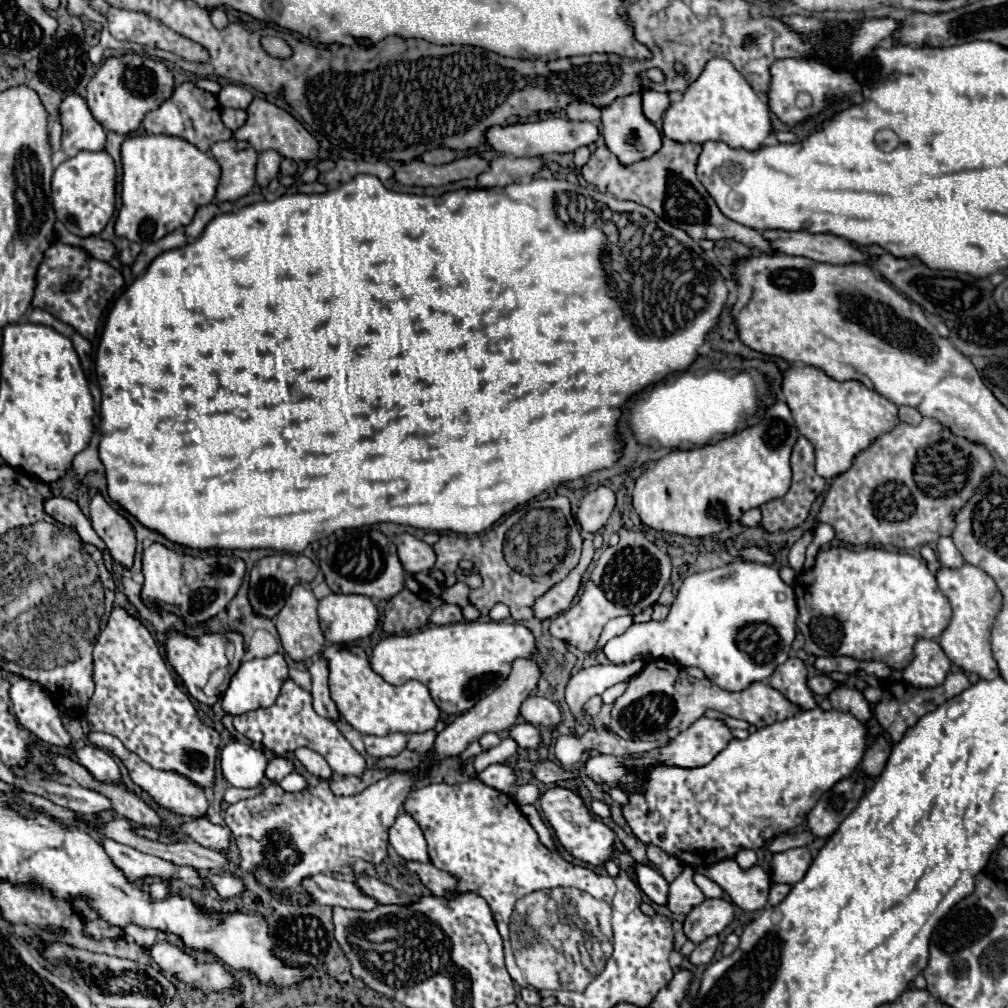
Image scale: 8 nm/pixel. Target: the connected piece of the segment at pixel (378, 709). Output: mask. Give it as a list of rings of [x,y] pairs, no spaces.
[[[328,646],[324,652],[330,668],[330,696],[338,706],[340,716],[360,734],[386,736],[390,732],[416,734],[426,732],[440,720],[440,710],[434,704],[428,686],[418,680],[410,680],[402,686],[384,682],[368,664],[368,656],[358,646]]]

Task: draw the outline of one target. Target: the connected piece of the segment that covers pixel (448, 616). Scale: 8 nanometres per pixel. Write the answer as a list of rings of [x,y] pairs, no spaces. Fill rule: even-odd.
[[[442,604],[438,606],[432,616],[430,616],[430,622],[432,624],[438,624],[438,626],[444,626],[444,624],[454,624],[454,622],[462,622],[462,612],[458,606],[452,606],[452,604]]]

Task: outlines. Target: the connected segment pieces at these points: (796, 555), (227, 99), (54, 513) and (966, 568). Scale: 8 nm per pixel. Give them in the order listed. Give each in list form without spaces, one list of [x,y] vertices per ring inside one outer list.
[[[804,534],[802,540],[798,540],[798,542],[790,548],[790,554],[788,554],[788,558],[790,558],[790,566],[792,566],[796,572],[802,572],[802,568],[804,568],[806,548],[808,548],[810,542],[812,542],[812,534]]]
[[[226,84],[220,92],[218,92],[218,102],[222,108],[248,108],[252,102],[252,92],[248,92],[242,86],[234,86],[234,84]]]
[[[62,496],[46,498],[46,500],[44,500],[44,512],[46,512],[48,516],[52,516],[56,522],[74,528],[84,542],[94,544],[94,546],[100,548],[100,550],[106,550],[106,548],[104,548],[104,542],[100,540],[100,536],[92,530],[90,520],[82,514],[82,510],[78,508],[78,504],[76,504],[74,500],[62,498]]]
[[[962,564],[960,568],[940,568],[936,572],[936,580],[940,592],[950,600],[952,606],[952,620],[940,636],[942,650],[946,652],[950,662],[964,672],[976,672],[986,680],[996,678],[1000,672],[990,650],[990,630],[996,612],[1000,612],[1002,596],[994,580],[984,570],[972,564]]]

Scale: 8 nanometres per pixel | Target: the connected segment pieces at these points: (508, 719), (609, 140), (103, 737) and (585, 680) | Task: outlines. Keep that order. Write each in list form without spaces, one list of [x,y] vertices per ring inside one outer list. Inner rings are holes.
[[[516,658],[512,664],[512,672],[510,676],[504,680],[504,684],[500,684],[494,694],[486,696],[484,700],[480,700],[480,704],[476,704],[476,708],[464,712],[462,716],[458,716],[454,722],[450,722],[438,736],[436,742],[432,746],[432,752],[436,754],[438,760],[444,760],[448,756],[458,756],[462,754],[470,742],[478,740],[482,734],[486,732],[500,732],[500,730],[508,730],[510,726],[516,724],[518,720],[518,708],[524,702],[524,698],[530,696],[530,692],[538,686],[538,680],[542,676],[542,666],[534,660],[534,658]]]
[[[640,92],[628,94],[628,96],[620,96],[608,108],[604,108],[602,110],[602,124],[604,124],[602,136],[606,140],[606,146],[610,148],[612,154],[618,156],[618,160],[622,164],[632,164],[632,162],[648,158],[648,156],[652,156],[654,152],[660,150],[662,134],[642,114],[642,94]]]
[[[92,732],[88,738],[90,738],[90,742],[96,744],[98,748],[104,748],[104,750],[112,752],[114,756],[118,756],[118,758],[124,762],[124,766],[128,768],[132,782],[138,784],[144,792],[148,792],[150,798],[152,798],[158,806],[174,812],[176,816],[186,816],[186,818],[200,818],[200,816],[206,814],[206,810],[208,810],[208,798],[206,798],[202,786],[194,784],[192,780],[188,780],[186,776],[182,776],[182,774],[178,774],[178,772],[168,772],[168,770],[156,770],[156,768],[152,768],[148,762],[144,762],[144,760],[142,760],[140,756],[136,756],[134,752],[130,752],[118,738],[114,738],[114,736],[110,736],[110,734]]]
[[[636,658],[630,664],[608,664],[608,666],[592,666],[578,670],[566,684],[566,702],[576,720],[582,718],[584,702],[596,694],[602,694],[606,688],[630,680],[644,668],[644,660]]]

